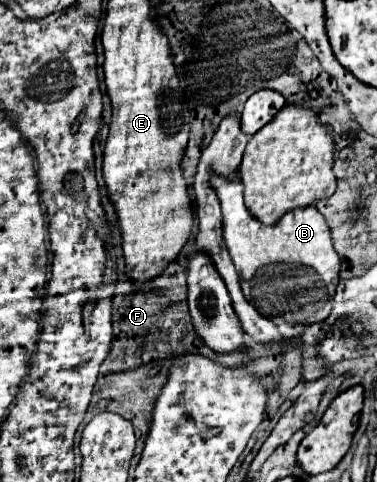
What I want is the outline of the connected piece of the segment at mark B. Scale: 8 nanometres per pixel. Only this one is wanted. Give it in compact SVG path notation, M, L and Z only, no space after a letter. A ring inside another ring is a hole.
M211 172L209 182L211 182L211 186L217 192L219 202L221 202L225 246L227 246L231 260L233 260L243 282L249 282L255 276L257 268L261 268L265 264L273 264L273 262L289 262L289 264L311 266L321 276L321 280L325 284L339 282L341 258L333 250L329 226L327 226L323 214L315 208L315 204L295 208L295 210L283 214L275 224L265 226L243 204L243 182L241 182L239 174L233 174L233 178L225 178L225 176Z

